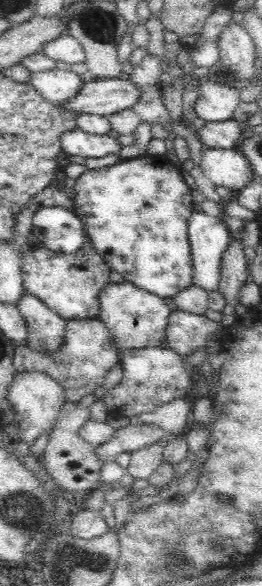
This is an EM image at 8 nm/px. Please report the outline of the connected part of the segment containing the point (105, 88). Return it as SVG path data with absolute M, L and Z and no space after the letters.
M100 78L83 83L63 107L76 113L109 116L128 109L138 101L141 91L130 80Z

